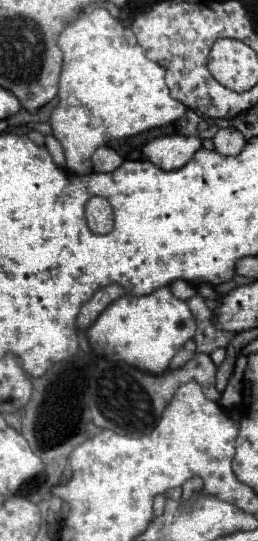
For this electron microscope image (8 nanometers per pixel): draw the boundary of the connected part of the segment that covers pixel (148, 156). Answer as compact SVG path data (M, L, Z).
M163 136L143 146L143 158L157 164L157 168L161 170L179 170L193 158L193 154L201 146L201 140L195 136Z

